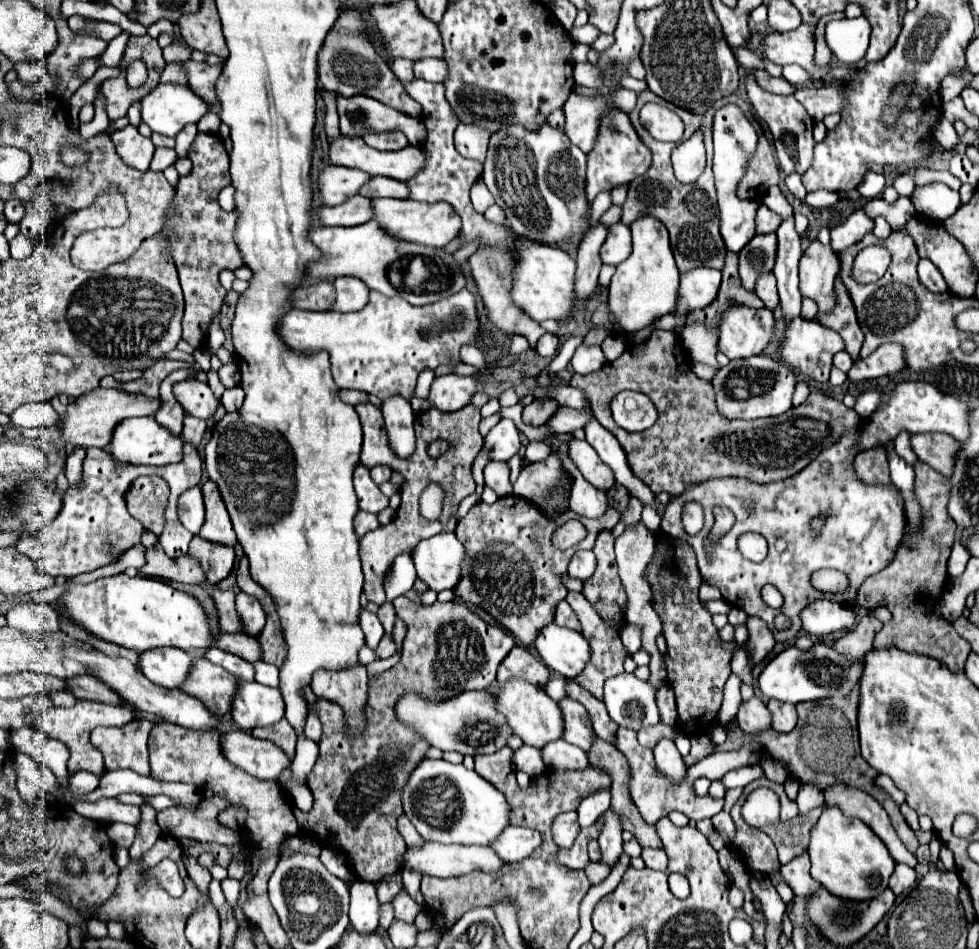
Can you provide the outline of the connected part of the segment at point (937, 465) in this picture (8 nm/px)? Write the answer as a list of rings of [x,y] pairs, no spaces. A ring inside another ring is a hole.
[[[925,433],[925,435],[911,435],[911,447],[919,461],[931,465],[945,477],[951,477],[955,455],[959,451],[959,441],[945,433]]]

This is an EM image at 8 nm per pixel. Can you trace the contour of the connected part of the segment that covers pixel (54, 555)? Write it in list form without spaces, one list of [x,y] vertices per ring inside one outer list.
[[[187,443],[185,457],[179,465],[167,465],[167,467],[147,467],[147,465],[129,465],[129,463],[117,463],[111,459],[111,455],[105,449],[91,447],[87,449],[87,457],[83,461],[83,483],[75,489],[69,487],[63,495],[63,507],[57,513],[57,517],[45,525],[39,533],[21,537],[15,545],[15,549],[23,555],[27,555],[31,561],[35,561],[45,573],[57,577],[75,577],[81,573],[91,573],[99,567],[113,565],[117,559],[131,549],[133,545],[140,543],[142,525],[127,513],[125,507],[125,493],[131,485],[131,481],[139,475],[159,475],[163,477],[169,487],[169,505],[165,511],[165,531],[159,537],[161,547],[169,557],[179,557],[187,553],[189,541],[193,535],[181,525],[177,519],[177,499],[183,491],[189,487],[199,485],[201,481],[201,457],[195,447]]]

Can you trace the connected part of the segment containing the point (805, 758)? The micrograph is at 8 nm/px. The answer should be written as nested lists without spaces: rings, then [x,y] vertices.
[[[859,684],[851,691],[851,695],[847,699],[823,699],[823,701],[815,701],[815,703],[811,703],[811,701],[799,703],[797,705],[799,723],[791,733],[777,733],[773,729],[767,729],[759,735],[743,735],[743,731],[737,729],[737,731],[729,733],[729,737],[723,745],[719,745],[719,751],[739,749],[743,743],[755,741],[763,749],[767,749],[775,759],[783,761],[785,767],[789,769],[789,775],[795,775],[801,783],[813,781],[821,789],[827,789],[835,783],[845,783],[845,785],[851,785],[851,787],[857,787],[857,789],[869,793],[887,811],[887,815],[897,831],[897,837],[903,841],[903,845],[909,851],[915,851],[919,847],[919,843],[915,839],[915,833],[903,819],[899,805],[889,797],[889,793],[885,793],[881,787],[877,787],[877,783],[875,783],[877,771],[861,757],[859,733],[857,733],[857,707],[859,707]]]

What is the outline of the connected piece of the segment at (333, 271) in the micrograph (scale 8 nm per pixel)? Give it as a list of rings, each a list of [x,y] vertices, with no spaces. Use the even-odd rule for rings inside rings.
[[[369,221],[363,225],[355,225],[355,227],[321,227],[315,229],[311,233],[311,241],[317,243],[317,247],[325,253],[325,257],[317,263],[311,263],[307,269],[307,277],[309,279],[325,279],[325,277],[341,277],[341,275],[351,275],[357,277],[361,281],[367,283],[369,289],[375,289],[387,297],[395,297],[401,295],[405,297],[409,303],[413,305],[427,305],[433,301],[439,301],[445,297],[445,293],[437,291],[435,287],[425,287],[423,291],[419,291],[417,295],[411,291],[399,291],[397,287],[391,285],[389,281],[389,267],[403,259],[407,253],[435,253],[437,249],[431,247],[423,247],[417,243],[403,243],[403,239],[395,239],[391,233],[387,233],[377,221]]]

